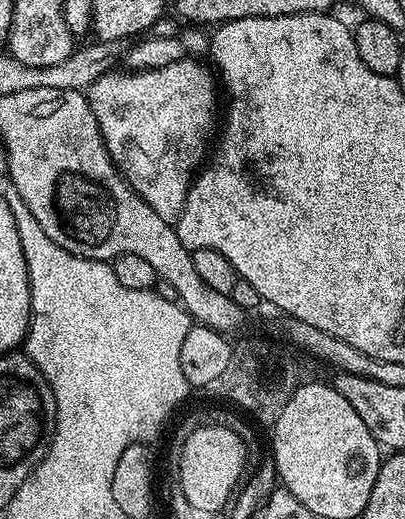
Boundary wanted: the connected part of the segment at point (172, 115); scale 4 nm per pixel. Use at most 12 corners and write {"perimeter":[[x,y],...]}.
{"perimeter":[[213,69],[113,70],[86,90],[110,158],[175,221],[218,128]]}

